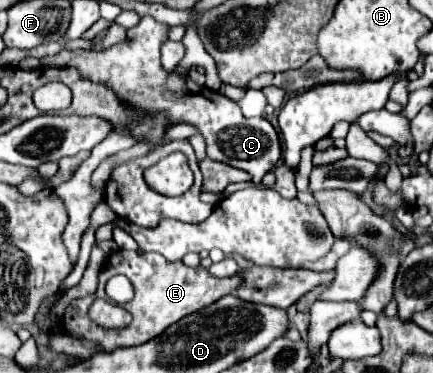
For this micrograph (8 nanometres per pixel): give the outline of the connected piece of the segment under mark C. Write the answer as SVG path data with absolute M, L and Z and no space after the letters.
M142 16L140 24L126 32L126 40L108 50L64 50L58 56L42 58L42 64L58 68L76 66L86 78L110 84L110 88L114 88L126 104L134 104L134 108L146 108L146 112L170 112L172 124L194 124L206 140L208 158L240 168L252 176L254 184L260 184L262 176L280 160L280 142L272 124L266 118L244 118L234 100L206 86L198 86L188 74L176 74L174 70L166 72L160 62L160 48L164 42L168 42L168 26L152 16Z

